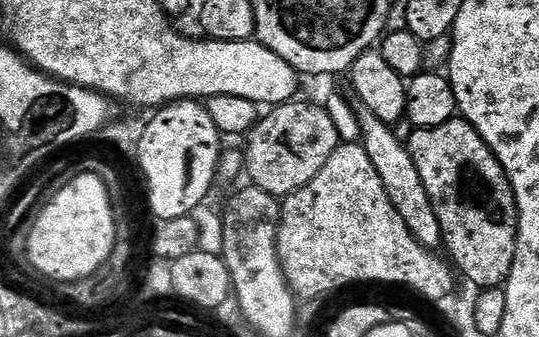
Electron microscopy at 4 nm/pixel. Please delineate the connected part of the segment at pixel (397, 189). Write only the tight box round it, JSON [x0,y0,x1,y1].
[354,103,443,251]

